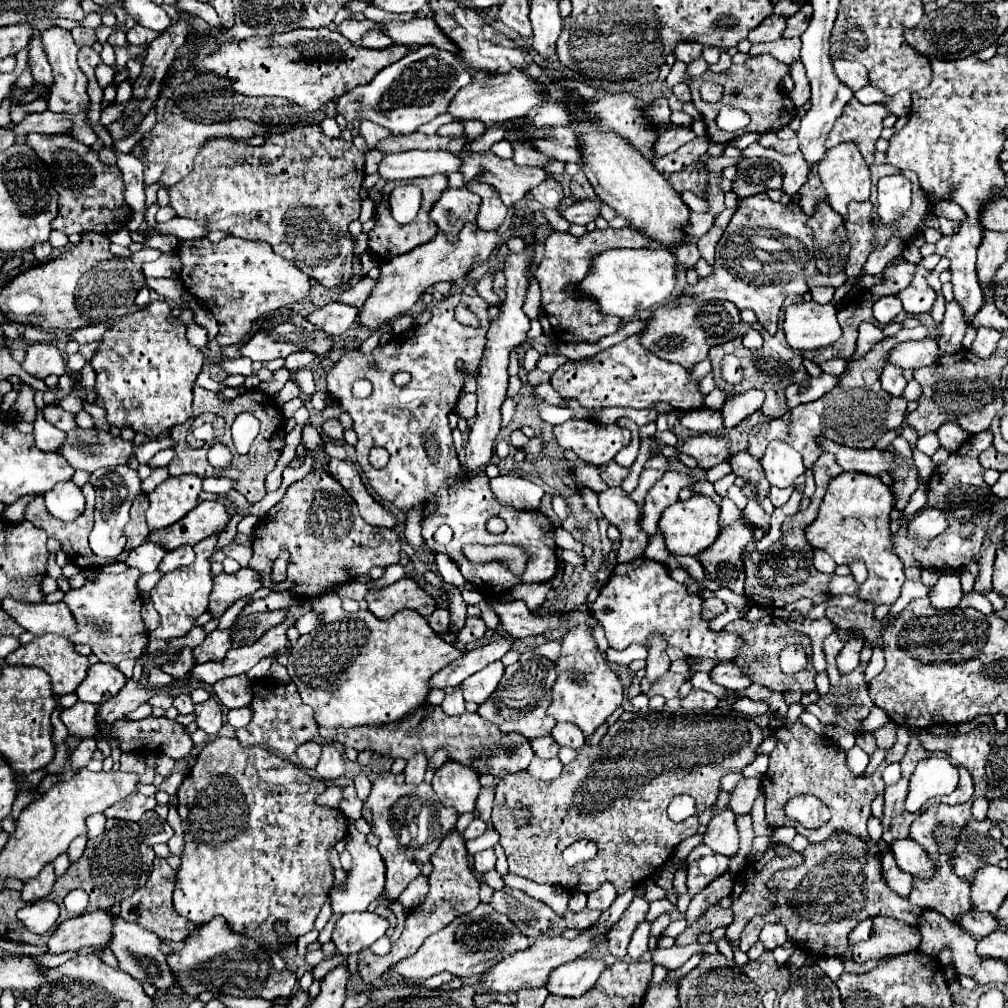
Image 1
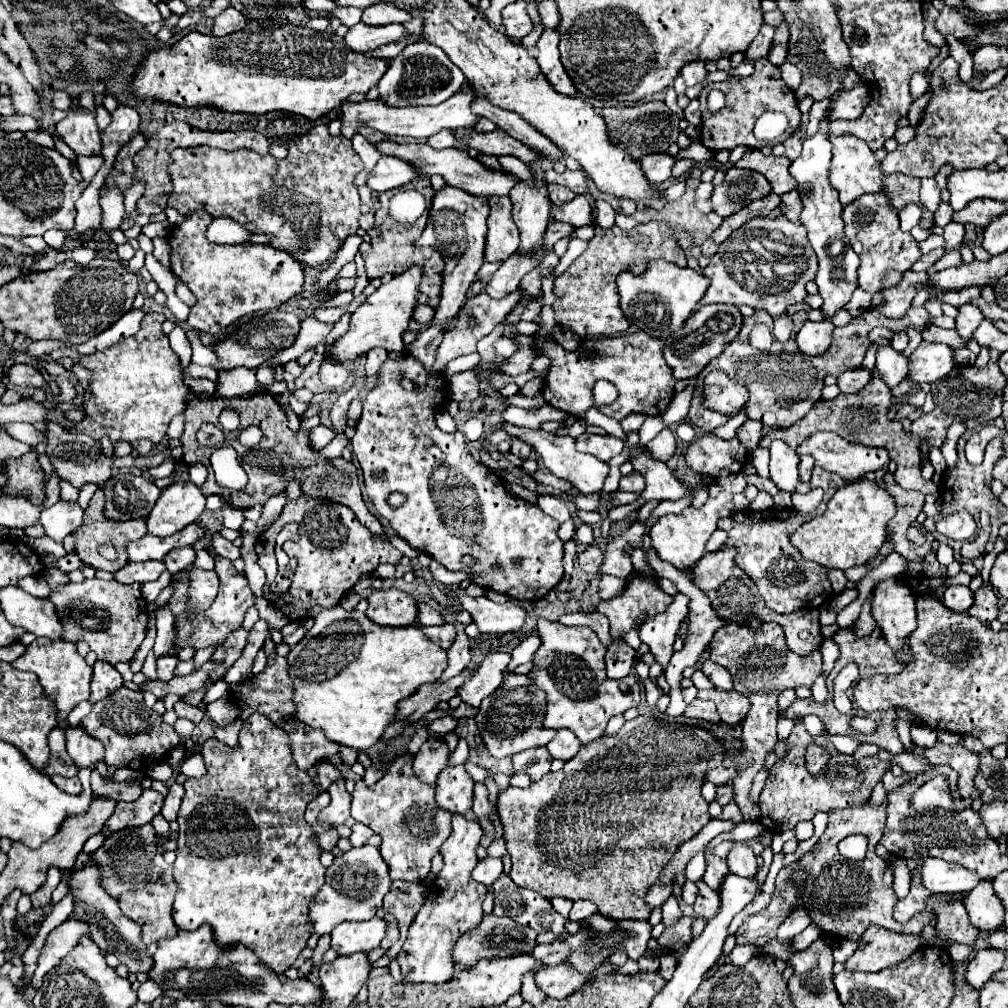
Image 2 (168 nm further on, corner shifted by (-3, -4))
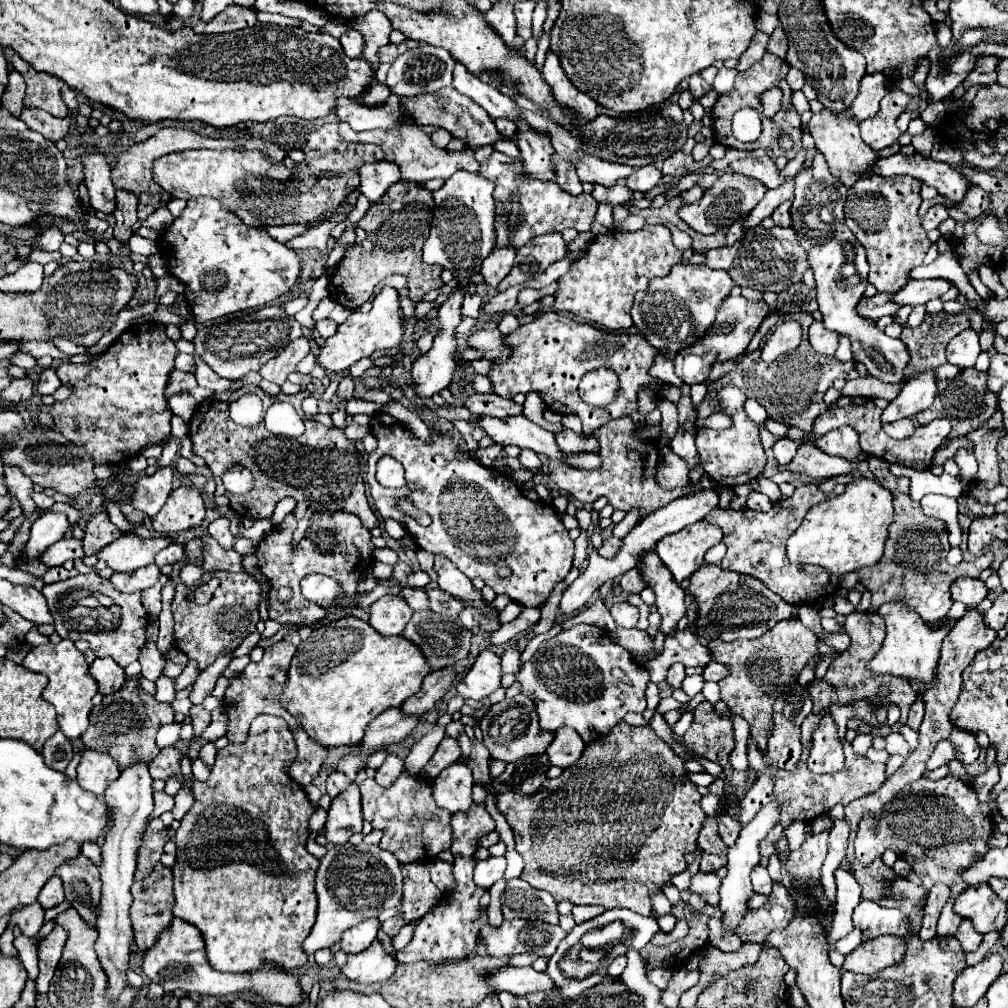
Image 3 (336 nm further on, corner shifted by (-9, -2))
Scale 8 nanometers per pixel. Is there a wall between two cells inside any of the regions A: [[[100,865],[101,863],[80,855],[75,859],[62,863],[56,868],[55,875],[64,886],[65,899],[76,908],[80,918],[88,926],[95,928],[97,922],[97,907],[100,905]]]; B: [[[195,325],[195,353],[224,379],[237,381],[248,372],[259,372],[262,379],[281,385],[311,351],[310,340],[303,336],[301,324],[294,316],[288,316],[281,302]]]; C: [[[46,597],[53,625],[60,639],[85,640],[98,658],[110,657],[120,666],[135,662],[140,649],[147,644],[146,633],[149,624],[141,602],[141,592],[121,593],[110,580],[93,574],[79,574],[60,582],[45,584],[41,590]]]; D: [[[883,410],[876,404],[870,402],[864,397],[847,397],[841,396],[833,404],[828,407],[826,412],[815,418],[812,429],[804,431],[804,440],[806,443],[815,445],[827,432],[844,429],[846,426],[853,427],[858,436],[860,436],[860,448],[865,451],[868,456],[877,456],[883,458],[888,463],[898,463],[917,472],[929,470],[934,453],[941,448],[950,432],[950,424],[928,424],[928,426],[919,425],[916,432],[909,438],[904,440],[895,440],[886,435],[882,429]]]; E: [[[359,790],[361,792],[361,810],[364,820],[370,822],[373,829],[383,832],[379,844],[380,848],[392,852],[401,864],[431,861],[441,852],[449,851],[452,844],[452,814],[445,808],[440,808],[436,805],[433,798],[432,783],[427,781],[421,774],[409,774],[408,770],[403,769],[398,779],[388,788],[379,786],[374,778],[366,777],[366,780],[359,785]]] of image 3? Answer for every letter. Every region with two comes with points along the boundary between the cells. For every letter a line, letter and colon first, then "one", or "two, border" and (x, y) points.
A: one
B: two, border (302, 336), (292, 339), (276, 355), (268, 359), (259, 368), (259, 371)
C: one
D: one
E: one

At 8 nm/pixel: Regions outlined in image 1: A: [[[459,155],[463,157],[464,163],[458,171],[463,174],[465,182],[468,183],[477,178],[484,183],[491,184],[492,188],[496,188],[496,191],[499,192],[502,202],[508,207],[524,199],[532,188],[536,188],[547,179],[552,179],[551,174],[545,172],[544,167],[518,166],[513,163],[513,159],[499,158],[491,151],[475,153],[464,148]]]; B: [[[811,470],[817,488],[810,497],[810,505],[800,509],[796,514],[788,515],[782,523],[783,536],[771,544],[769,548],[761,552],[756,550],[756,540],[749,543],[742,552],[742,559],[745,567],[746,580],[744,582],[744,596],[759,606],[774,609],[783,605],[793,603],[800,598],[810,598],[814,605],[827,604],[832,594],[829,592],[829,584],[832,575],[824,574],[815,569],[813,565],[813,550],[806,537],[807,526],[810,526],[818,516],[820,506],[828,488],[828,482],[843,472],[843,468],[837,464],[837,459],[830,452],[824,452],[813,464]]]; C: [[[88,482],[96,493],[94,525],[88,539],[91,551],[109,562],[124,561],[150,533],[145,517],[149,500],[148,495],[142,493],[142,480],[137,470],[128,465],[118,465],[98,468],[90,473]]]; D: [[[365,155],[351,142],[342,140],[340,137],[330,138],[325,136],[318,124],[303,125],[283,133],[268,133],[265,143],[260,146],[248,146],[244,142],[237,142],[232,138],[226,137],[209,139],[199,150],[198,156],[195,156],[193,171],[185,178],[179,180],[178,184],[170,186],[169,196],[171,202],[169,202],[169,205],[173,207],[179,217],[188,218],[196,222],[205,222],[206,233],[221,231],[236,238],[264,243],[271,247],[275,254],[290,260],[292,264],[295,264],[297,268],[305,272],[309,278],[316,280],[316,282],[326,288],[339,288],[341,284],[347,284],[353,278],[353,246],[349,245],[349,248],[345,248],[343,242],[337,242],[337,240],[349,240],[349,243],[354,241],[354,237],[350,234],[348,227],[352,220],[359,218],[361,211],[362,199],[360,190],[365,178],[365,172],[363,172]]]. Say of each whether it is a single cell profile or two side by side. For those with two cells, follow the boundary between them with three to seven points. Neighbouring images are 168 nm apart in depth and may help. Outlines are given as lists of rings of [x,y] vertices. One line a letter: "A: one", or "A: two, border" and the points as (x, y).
A: one
B: one
C: two, border (141, 493), (131, 502), (129, 519), (123, 529), (125, 544), (117, 556), (118, 558)
D: one

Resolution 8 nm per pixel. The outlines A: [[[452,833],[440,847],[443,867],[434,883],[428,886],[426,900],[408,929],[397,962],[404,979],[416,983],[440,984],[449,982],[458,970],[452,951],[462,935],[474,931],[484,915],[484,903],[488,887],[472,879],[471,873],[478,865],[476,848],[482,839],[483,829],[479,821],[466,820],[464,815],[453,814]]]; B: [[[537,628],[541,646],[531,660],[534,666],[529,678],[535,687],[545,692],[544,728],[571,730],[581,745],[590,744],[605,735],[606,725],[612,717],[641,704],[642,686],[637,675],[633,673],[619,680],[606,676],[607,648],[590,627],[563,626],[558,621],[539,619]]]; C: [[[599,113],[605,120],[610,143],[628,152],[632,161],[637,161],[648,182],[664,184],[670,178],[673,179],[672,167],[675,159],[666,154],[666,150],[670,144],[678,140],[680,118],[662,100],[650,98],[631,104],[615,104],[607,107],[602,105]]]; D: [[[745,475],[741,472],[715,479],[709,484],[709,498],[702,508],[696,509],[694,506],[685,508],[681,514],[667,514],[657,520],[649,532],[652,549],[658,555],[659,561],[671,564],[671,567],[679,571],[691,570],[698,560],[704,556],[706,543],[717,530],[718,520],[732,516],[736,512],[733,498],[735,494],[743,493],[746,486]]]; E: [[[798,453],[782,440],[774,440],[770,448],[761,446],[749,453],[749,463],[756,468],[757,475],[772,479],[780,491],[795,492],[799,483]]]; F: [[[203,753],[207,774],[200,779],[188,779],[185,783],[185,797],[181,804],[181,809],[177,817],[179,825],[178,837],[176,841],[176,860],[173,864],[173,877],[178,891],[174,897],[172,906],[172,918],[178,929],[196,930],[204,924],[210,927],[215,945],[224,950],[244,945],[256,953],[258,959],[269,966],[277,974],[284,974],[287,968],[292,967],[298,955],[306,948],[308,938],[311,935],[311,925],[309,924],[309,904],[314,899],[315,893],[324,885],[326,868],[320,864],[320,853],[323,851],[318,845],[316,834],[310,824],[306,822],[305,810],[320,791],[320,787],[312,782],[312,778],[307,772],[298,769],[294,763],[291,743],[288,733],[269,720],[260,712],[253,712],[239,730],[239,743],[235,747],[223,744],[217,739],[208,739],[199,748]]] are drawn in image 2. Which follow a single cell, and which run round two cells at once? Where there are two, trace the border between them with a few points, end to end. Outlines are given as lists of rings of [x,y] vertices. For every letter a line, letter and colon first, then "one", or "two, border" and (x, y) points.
A: one
B: one
C: two, border (665, 154), (648, 153), (637, 161)
D: one
E: two, border (768, 449), (768, 473), (770, 478)
F: one

